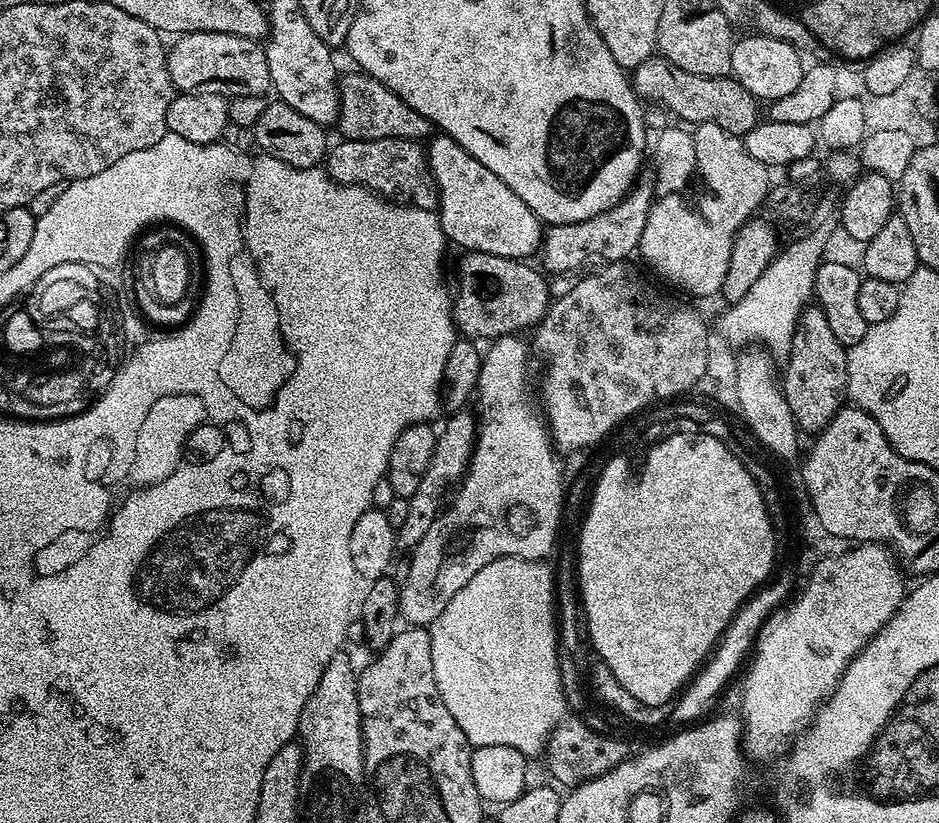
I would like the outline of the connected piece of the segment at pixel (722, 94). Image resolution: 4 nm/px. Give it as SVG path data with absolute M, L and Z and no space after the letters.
M654 54L646 62L631 69L630 79L641 101L657 100L666 111L673 112L680 119L677 121L688 126L717 123L722 130L743 138L762 119L761 105L756 97L750 95L736 80L728 76L689 74L687 70L678 70L678 66L659 54Z

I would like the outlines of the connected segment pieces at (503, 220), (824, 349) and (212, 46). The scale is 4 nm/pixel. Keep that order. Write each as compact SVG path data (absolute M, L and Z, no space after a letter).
M443 134L433 135L427 141L426 151L428 165L440 192L440 225L453 245L457 244L460 250L498 254L511 260L532 258L528 256L541 251L540 217L532 213L530 206L526 206L526 202L522 202L522 198L518 198L494 170L486 170L478 158Z
M809 306L802 310L796 323L792 348L786 357L788 365L782 368L782 387L786 406L794 414L794 422L801 433L819 434L842 407L842 397L848 391L846 362L848 349L830 330L826 314L819 306Z
M185 32L177 35L175 40L176 45L167 49L173 89L194 92L205 86L237 84L241 93L263 96L272 88L267 54L255 40L225 32Z

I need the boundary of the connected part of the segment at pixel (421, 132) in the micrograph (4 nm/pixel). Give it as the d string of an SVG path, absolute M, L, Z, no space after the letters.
M359 70L353 71L353 76L348 76L339 81L339 119L338 129L340 136L345 140L373 140L374 138L398 138L403 136L417 142L424 142L433 135L434 125L418 110L406 106L394 90L390 90L373 76Z

